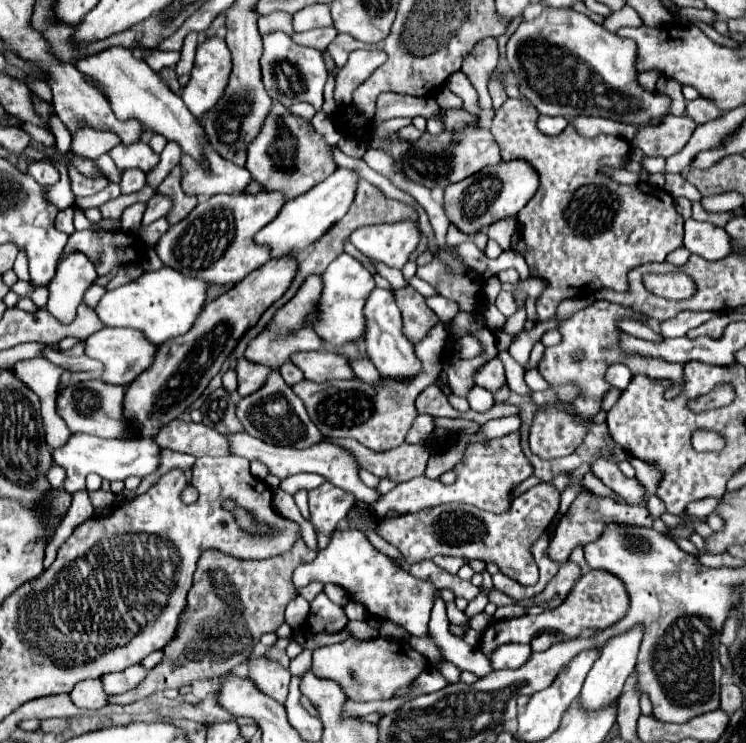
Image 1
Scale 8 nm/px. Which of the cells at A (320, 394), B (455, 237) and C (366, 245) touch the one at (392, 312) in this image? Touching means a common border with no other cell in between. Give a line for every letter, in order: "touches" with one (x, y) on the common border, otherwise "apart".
A: touches (414, 376)
B: apart
C: apart

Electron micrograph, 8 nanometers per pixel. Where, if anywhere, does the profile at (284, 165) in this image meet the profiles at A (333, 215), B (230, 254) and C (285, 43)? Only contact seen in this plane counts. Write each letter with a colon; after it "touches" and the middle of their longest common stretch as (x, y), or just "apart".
A: touches (312, 186)
B: touches (277, 190)
C: touches (282, 103)

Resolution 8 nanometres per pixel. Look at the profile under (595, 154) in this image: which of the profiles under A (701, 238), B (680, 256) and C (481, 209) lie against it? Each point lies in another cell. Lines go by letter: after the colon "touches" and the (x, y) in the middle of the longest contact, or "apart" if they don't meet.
A: touches (683, 233)
B: touches (672, 251)
C: touches (534, 171)

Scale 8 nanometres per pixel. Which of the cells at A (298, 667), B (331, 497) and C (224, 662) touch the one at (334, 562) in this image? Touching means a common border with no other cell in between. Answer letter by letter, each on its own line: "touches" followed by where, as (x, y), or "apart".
A: apart
B: touches (328, 542)
C: touches (298, 567)

